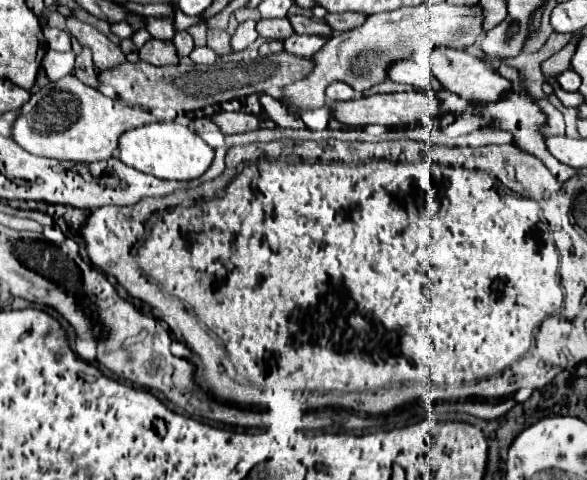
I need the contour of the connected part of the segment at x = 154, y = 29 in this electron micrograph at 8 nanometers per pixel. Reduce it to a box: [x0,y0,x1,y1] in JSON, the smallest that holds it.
[144,16,176,40]

